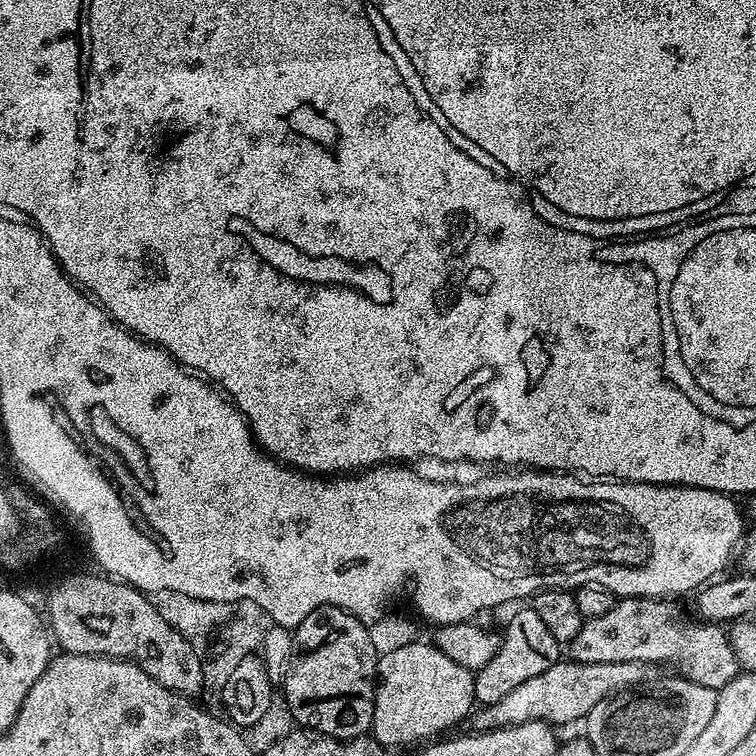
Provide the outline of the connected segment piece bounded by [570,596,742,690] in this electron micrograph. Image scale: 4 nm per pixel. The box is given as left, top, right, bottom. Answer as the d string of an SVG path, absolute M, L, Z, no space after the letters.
M625 596L617 599L609 613L602 614L602 618L585 620L570 645L571 659L583 664L586 662L642 662L653 666L673 664L676 668L683 668L683 679L698 682L698 686L710 686L717 690L726 686L726 682L730 682L742 671L735 654L732 653L732 647L728 644L727 631L721 625L711 622L701 622L696 618L687 620L676 604L679 603L654 596Z

